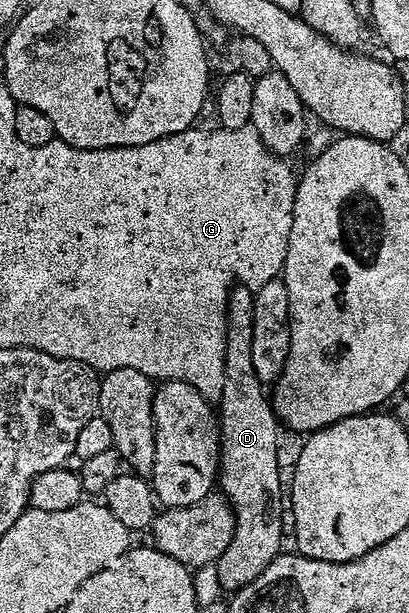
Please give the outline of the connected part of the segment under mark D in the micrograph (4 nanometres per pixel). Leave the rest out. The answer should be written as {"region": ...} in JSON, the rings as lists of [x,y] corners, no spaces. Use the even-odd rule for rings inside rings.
{"region":[[[247,289],[233,290],[228,305],[228,344],[226,345],[226,385],[222,389],[222,397],[218,404],[218,418],[220,420],[220,473],[218,476],[218,487],[229,504],[234,505],[234,514],[236,517],[236,532],[232,535],[230,547],[226,549],[226,553],[222,553],[220,562],[215,564],[218,569],[218,577],[222,583],[222,589],[225,593],[235,593],[246,589],[254,581],[258,581],[258,577],[262,577],[262,573],[267,567],[279,559],[284,547],[284,523],[280,520],[280,511],[276,508],[276,498],[280,495],[280,431],[278,420],[274,412],[274,408],[270,402],[269,396],[264,396],[266,391],[265,384],[258,381],[258,377],[254,373],[254,353],[252,346],[254,345],[254,295]]]}

